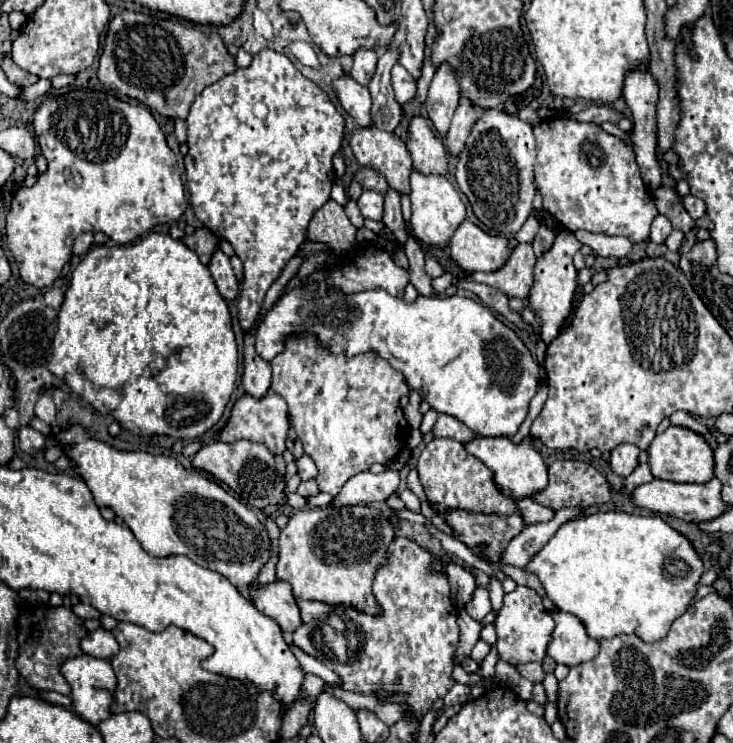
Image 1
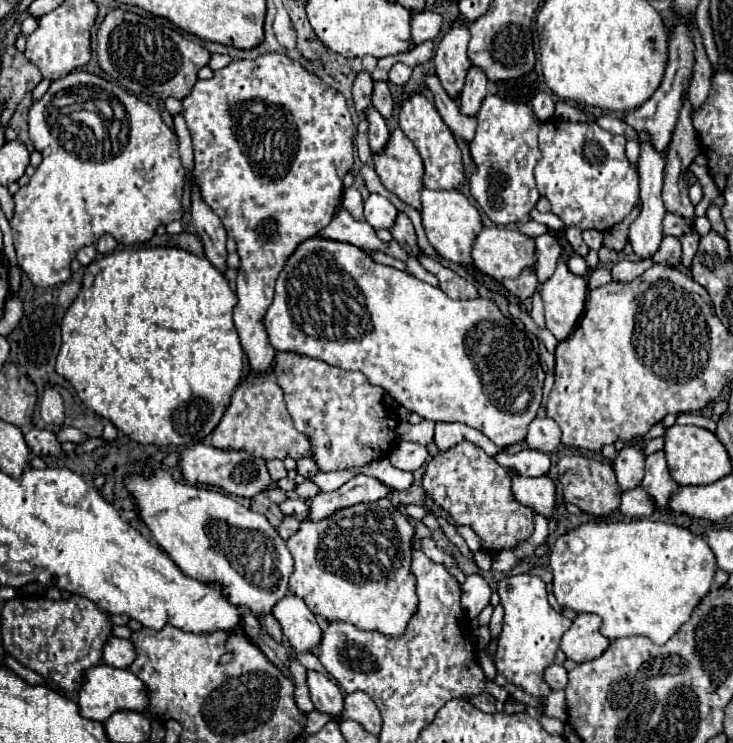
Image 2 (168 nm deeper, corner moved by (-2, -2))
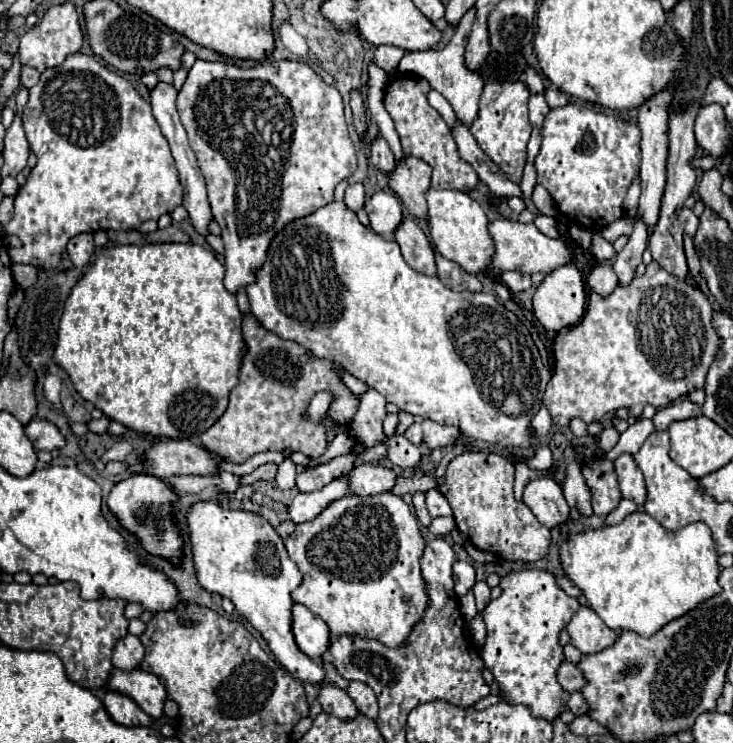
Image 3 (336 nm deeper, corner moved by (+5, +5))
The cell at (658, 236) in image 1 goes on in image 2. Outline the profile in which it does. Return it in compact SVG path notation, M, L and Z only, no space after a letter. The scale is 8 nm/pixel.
M665 214L663 218L663 236L681 236L689 230L689 222L675 214Z

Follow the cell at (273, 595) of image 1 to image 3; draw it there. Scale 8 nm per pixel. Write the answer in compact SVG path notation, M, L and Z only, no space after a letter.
M296 603L292 609L292 631L300 651L304 651L312 659L322 661L324 653L330 647L328 625L318 615L314 615L308 607Z

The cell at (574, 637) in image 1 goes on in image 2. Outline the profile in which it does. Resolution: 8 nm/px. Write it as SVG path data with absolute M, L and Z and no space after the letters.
M579 614L571 628L563 634L559 648L573 662L599 658L609 646L609 640L599 634L599 626L601 618L597 614Z

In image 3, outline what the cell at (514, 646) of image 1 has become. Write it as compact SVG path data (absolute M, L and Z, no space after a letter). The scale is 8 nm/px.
M544 569L508 573L502 577L500 587L504 589L502 595L492 599L482 611L488 631L482 647L484 665L498 681L506 703L528 705L534 717L554 721L568 709L570 699L570 693L564 691L556 679L556 671L560 663L564 663L564 651L558 637L580 609L580 601L566 595L558 587L556 577Z

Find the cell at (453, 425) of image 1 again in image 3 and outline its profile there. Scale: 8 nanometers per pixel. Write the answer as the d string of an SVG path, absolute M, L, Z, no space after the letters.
M424 419L422 427L424 427L424 443L430 449L442 449L448 445L454 445L454 441L460 437L460 431L456 427L440 425L430 419Z

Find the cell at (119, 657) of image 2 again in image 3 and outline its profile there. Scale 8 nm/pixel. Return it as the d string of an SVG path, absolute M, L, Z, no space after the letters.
M126 635L116 643L112 655L112 663L116 669L134 671L140 667L142 659L144 659L144 645L136 635Z

